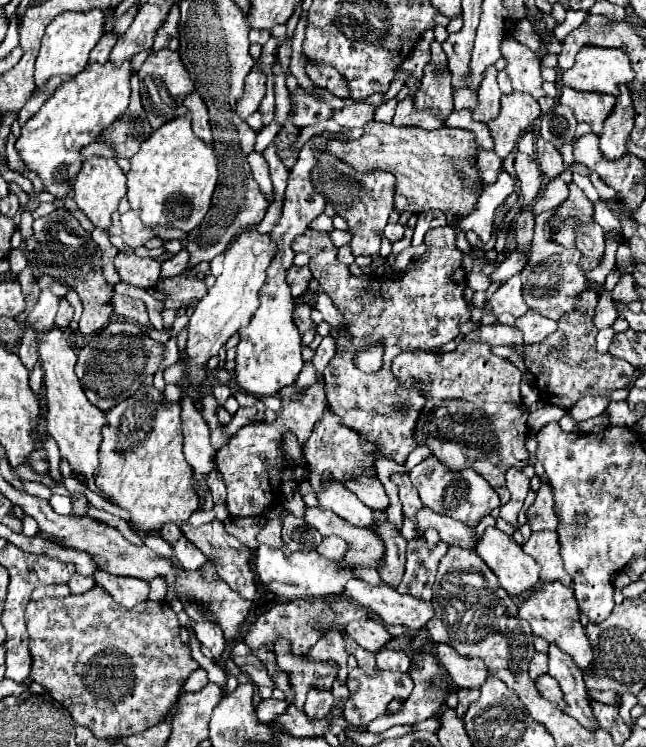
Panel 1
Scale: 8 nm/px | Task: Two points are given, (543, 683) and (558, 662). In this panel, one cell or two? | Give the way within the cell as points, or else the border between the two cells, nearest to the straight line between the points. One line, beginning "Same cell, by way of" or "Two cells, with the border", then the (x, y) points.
Two cells, with the border (548, 673), (549, 676), (551, 676), (551, 678), (554, 678), (559, 683), (560, 691), (563, 691), (563, 698), (566, 702), (566, 708), (563, 710)

